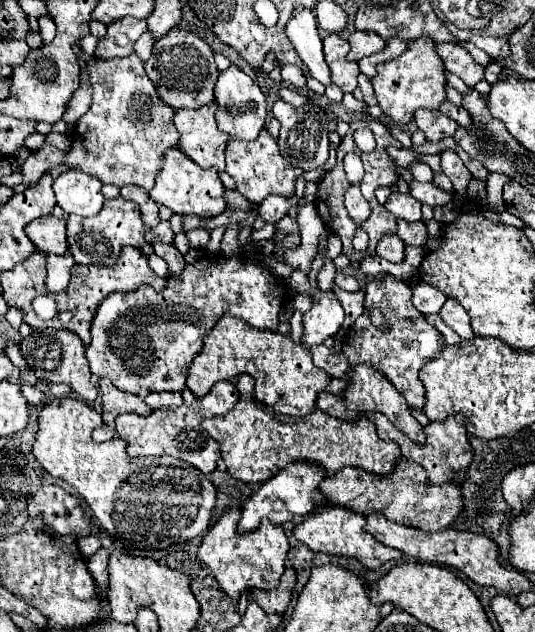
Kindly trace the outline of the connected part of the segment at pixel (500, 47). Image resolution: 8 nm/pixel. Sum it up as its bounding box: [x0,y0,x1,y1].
[472,36,510,58]

